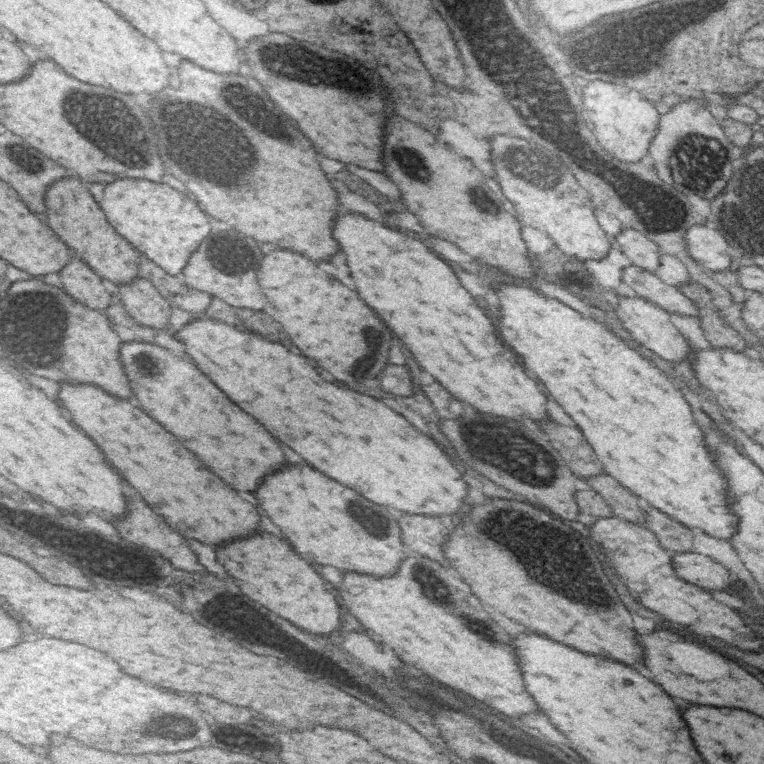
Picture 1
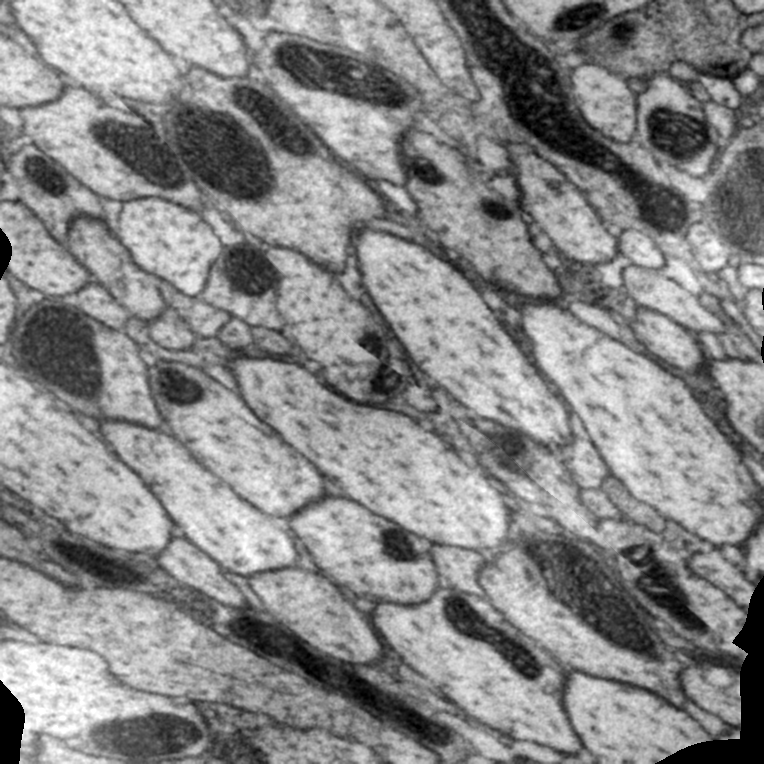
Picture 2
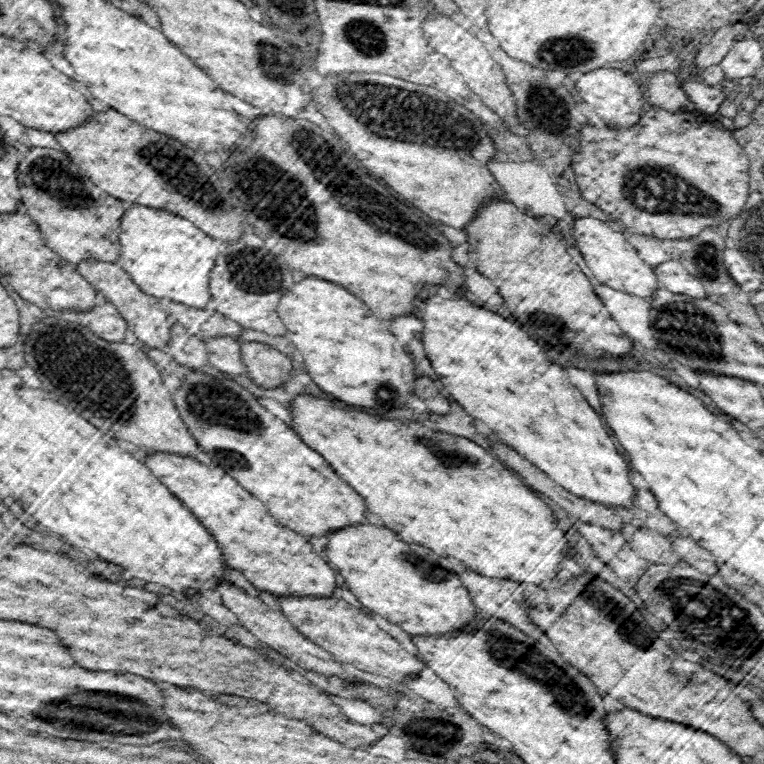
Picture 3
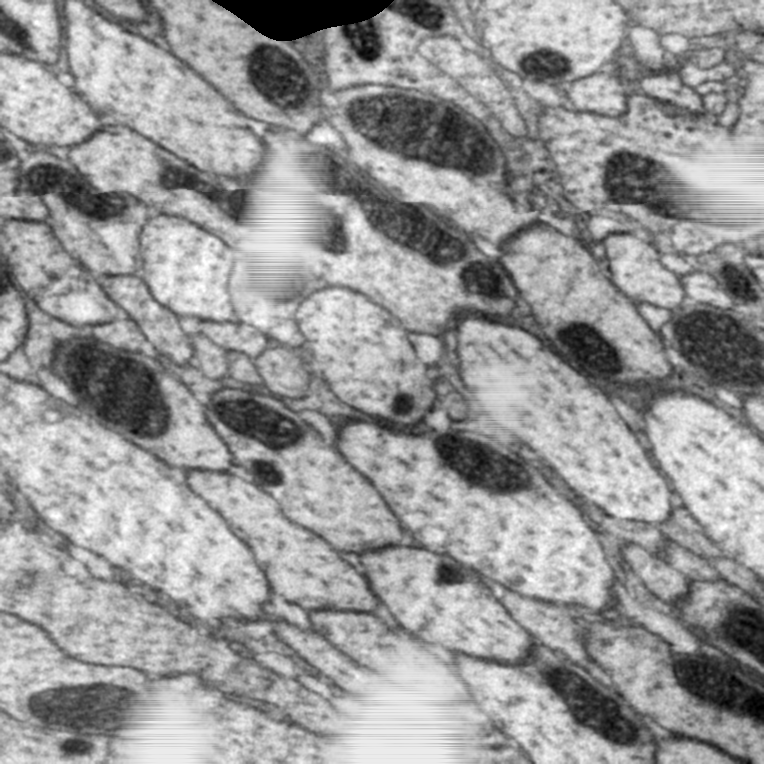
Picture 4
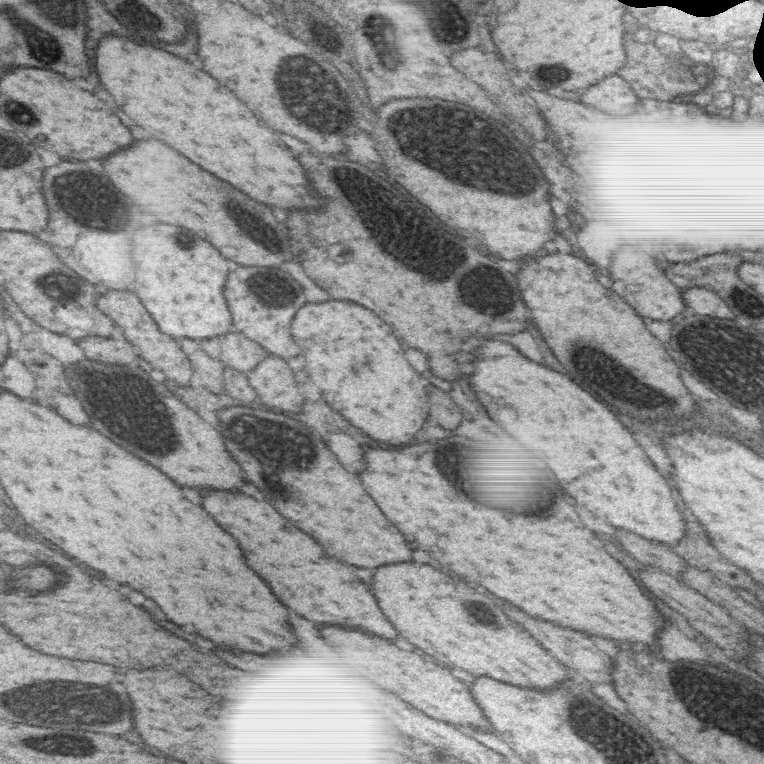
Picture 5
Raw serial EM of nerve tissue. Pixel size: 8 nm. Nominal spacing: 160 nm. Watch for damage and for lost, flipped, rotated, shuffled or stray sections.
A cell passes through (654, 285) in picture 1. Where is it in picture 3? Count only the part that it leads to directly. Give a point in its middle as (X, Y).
(701, 335)

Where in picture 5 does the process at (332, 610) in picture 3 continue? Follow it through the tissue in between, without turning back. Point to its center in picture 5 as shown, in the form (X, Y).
(431, 688)

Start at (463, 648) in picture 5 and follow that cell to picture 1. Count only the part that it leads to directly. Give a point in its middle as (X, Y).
(329, 524)

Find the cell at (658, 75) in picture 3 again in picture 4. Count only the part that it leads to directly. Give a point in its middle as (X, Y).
(648, 45)

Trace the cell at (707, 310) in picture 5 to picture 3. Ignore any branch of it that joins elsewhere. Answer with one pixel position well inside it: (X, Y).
(673, 276)

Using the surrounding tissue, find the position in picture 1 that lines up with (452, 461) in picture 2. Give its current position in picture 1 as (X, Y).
(441, 451)

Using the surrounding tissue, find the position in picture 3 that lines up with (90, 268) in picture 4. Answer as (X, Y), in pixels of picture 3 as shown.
(77, 269)

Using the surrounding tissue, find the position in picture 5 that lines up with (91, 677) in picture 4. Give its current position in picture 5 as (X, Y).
(78, 678)

